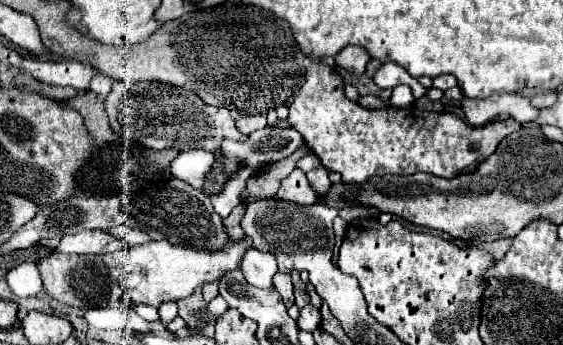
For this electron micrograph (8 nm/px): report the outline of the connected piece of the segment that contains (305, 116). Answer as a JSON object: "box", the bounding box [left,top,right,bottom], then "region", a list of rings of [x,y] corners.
{"box":[289,60,519,184],"region":[[[309,60],[305,84],[289,104],[289,124],[305,138],[325,168],[339,172],[345,184],[363,184],[373,174],[415,174],[431,172],[441,178],[455,178],[481,156],[495,152],[499,142],[519,130],[519,122],[505,118],[481,128],[463,122],[457,114],[411,108],[361,108],[345,96],[345,80],[335,68],[321,60]]]}

